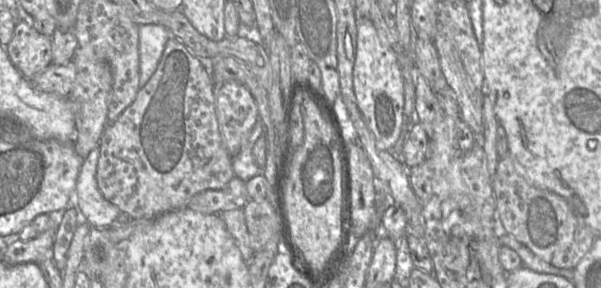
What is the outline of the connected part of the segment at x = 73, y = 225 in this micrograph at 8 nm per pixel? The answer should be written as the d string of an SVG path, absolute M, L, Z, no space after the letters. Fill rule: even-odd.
M69 206L57 227L52 249L52 260L60 272L63 272L65 268L71 240L81 221L84 220L80 217L79 210L75 206Z

